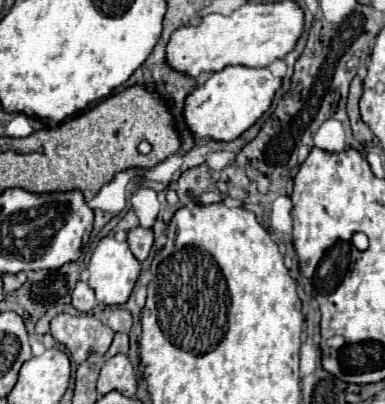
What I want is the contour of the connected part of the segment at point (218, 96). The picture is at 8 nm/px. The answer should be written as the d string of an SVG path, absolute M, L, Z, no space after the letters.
M225 66L223 70L213 72L205 82L197 84L195 90L185 98L183 122L195 140L235 140L267 112L279 86L281 78L275 78L269 68Z

